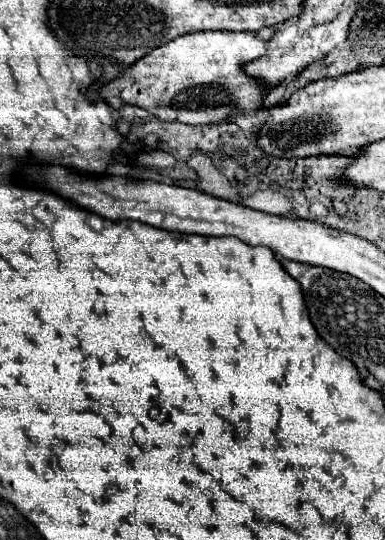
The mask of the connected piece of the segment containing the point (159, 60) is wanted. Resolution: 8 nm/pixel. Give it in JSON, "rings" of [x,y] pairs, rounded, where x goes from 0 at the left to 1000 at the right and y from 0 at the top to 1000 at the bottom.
{"rings":[[[639,57],[496,61],[486,69],[439,76],[434,83],[418,83],[413,91],[397,91],[392,98],[382,98],[382,106],[361,109],[351,120],[314,131],[314,139],[304,146],[278,154],[257,169],[257,176],[268,183],[309,176],[319,183],[319,191],[371,198],[423,224],[475,224],[475,228],[496,228],[496,231],[605,228],[605,217],[631,213],[642,206],[673,206],[688,194],[688,180],[694,180],[699,165],[688,165],[688,157],[673,146],[642,143],[642,135],[631,131],[631,120],[642,113],[662,113],[668,106],[683,106],[688,98],[694,98],[694,76],[673,72],[662,61]]]}

